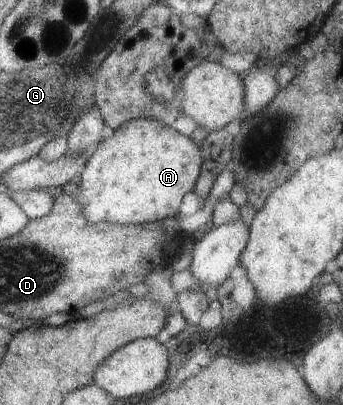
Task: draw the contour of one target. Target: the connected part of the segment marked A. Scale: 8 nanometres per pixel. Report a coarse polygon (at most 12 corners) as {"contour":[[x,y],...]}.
{"contour":[[138,117],[100,140],[78,193],[92,224],[174,219],[190,137]]}

